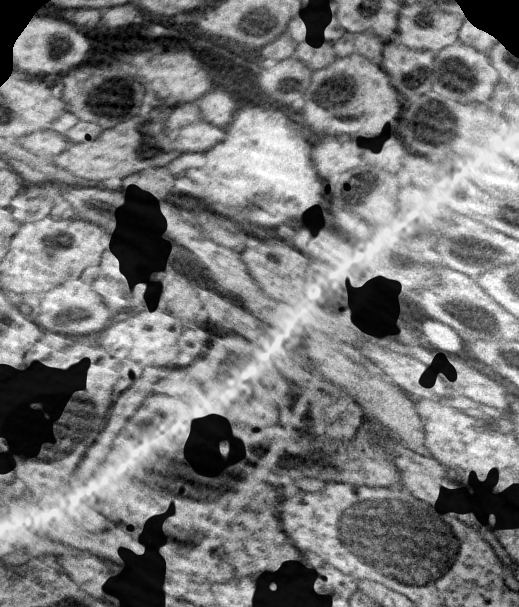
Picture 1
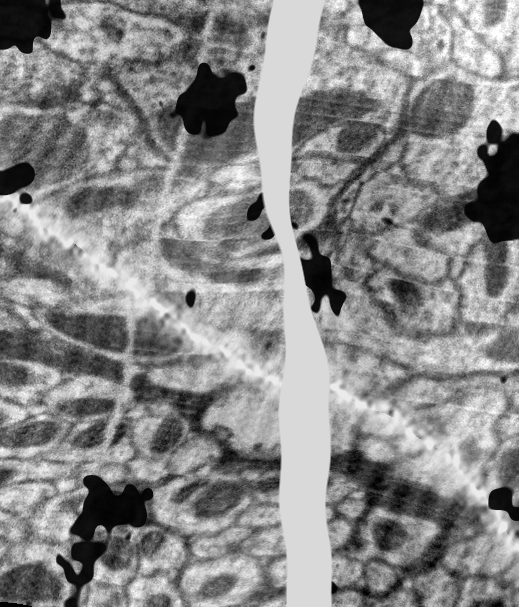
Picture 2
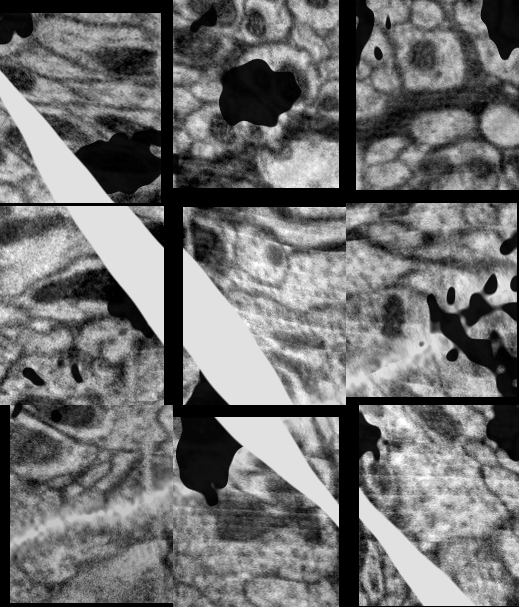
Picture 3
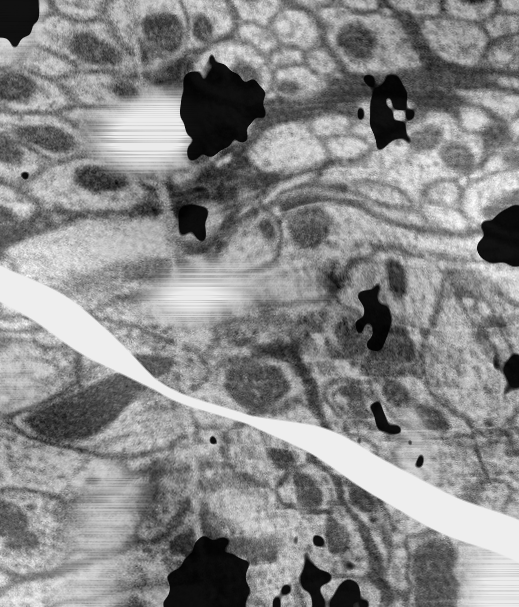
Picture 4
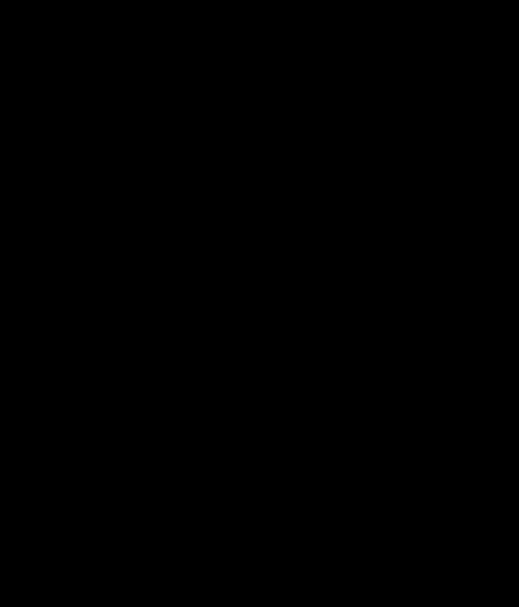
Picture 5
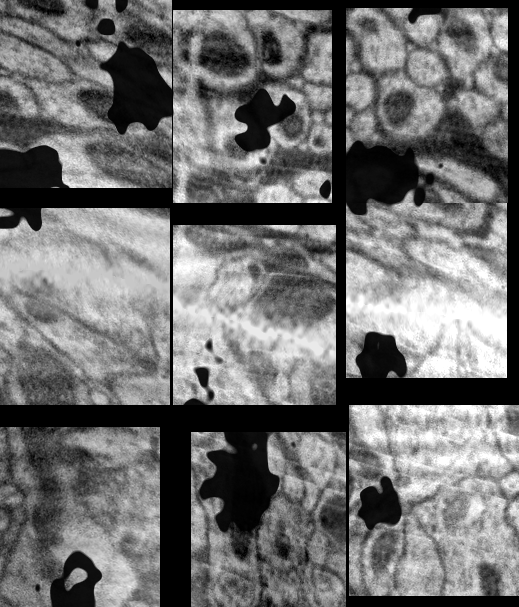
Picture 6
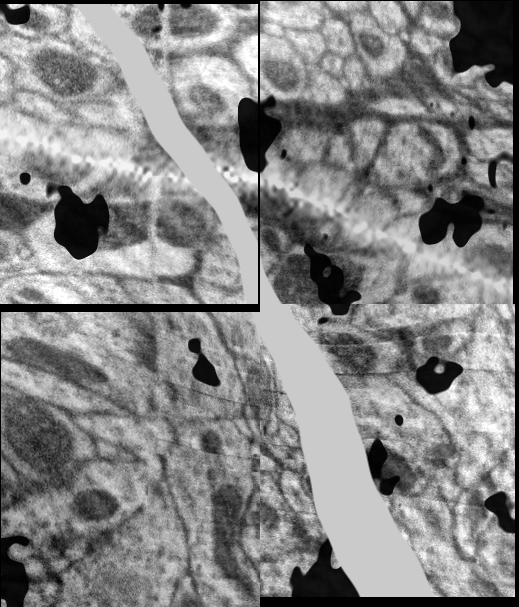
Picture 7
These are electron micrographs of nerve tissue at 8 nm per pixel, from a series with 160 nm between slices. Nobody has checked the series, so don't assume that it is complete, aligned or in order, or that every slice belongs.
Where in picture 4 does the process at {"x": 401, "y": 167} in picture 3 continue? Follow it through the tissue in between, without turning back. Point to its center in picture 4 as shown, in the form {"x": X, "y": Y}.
{"x": 345, "y": 147}

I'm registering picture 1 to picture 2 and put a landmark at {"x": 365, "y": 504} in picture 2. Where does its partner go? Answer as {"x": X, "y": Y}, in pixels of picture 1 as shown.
{"x": 272, "y": 55}

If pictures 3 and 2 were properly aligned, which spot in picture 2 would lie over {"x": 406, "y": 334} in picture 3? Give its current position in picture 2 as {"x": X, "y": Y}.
{"x": 433, "y": 306}

